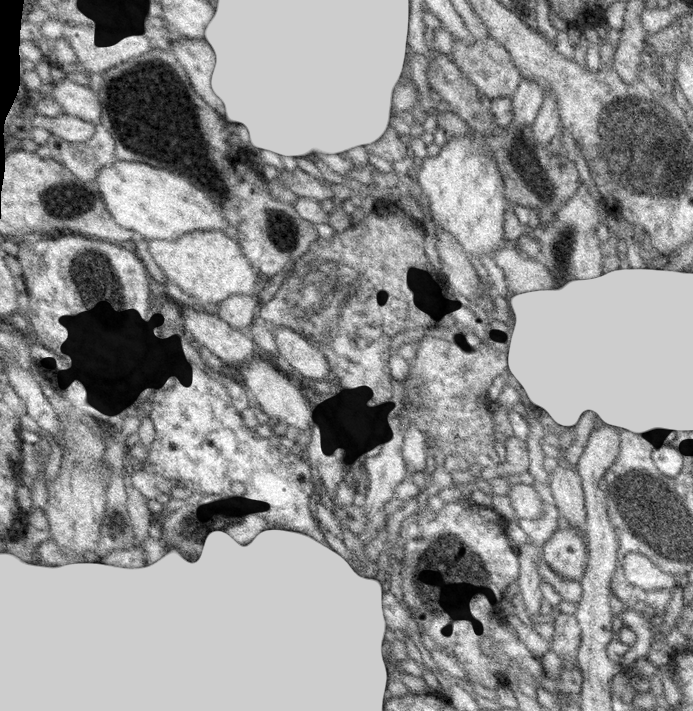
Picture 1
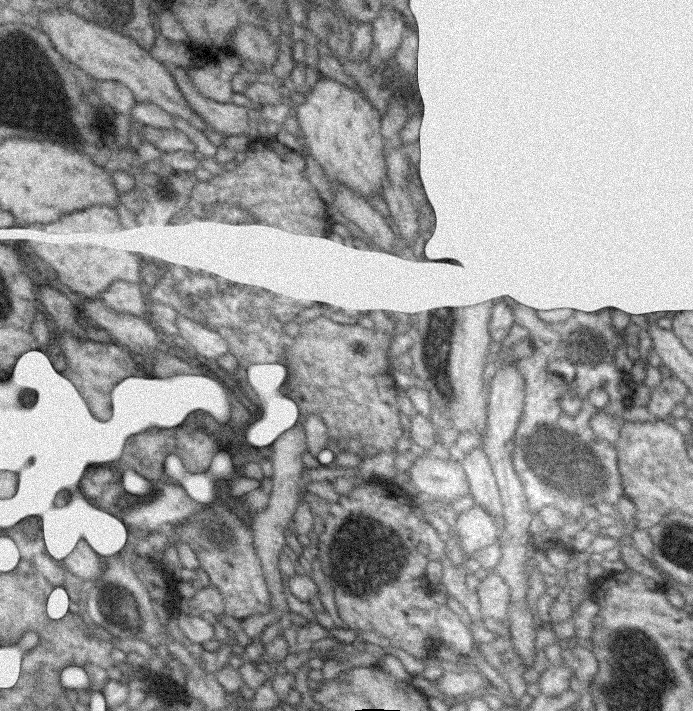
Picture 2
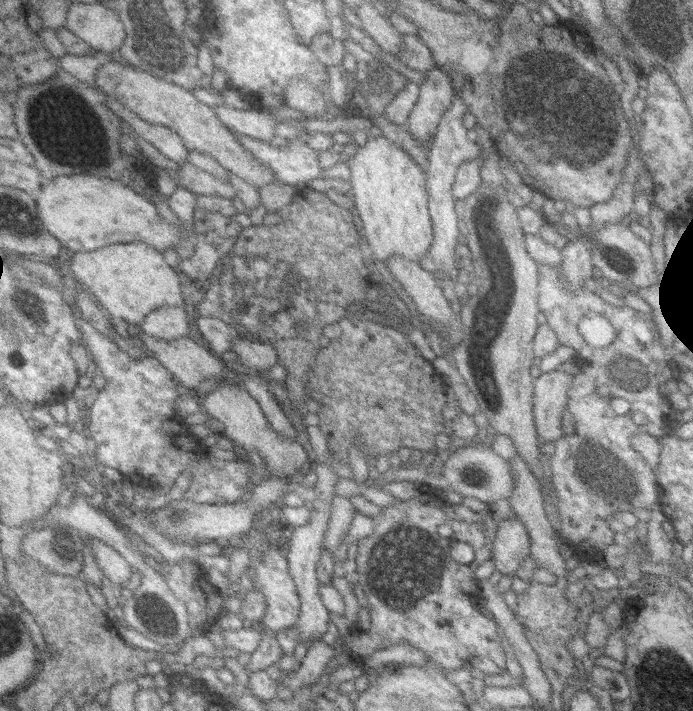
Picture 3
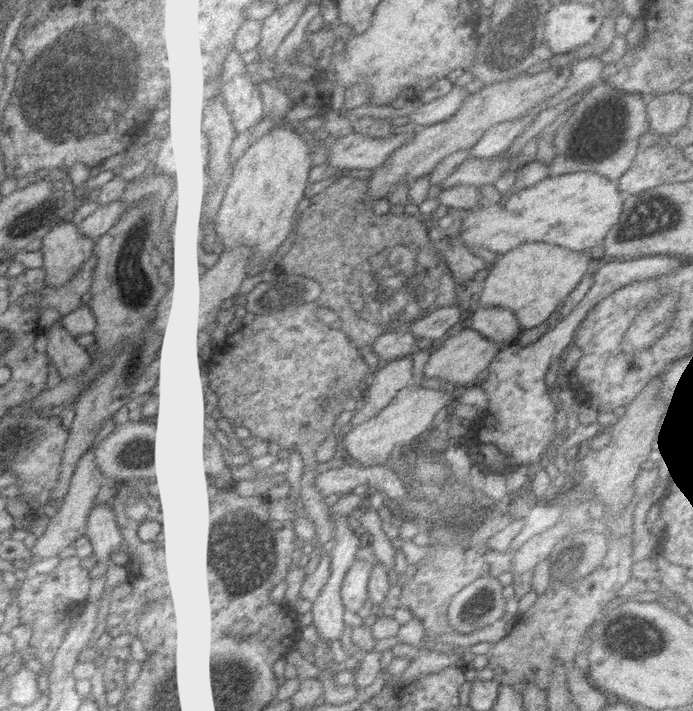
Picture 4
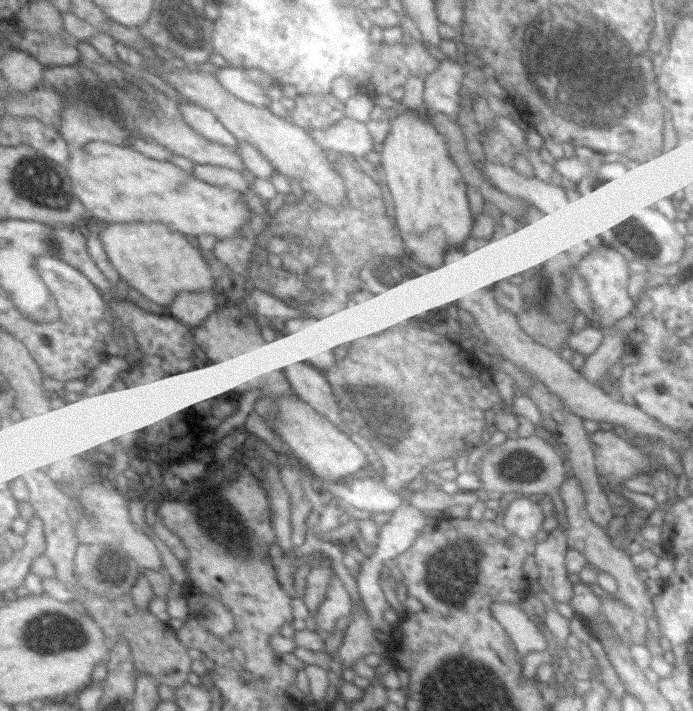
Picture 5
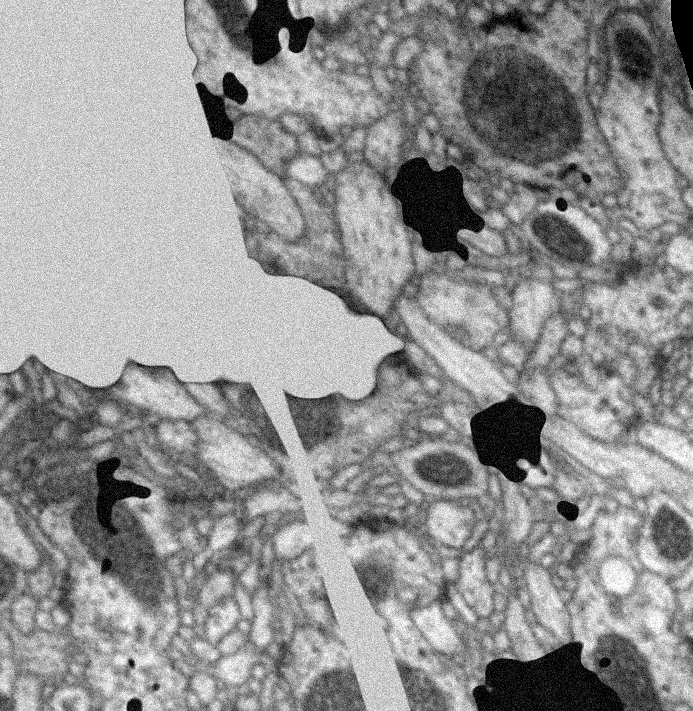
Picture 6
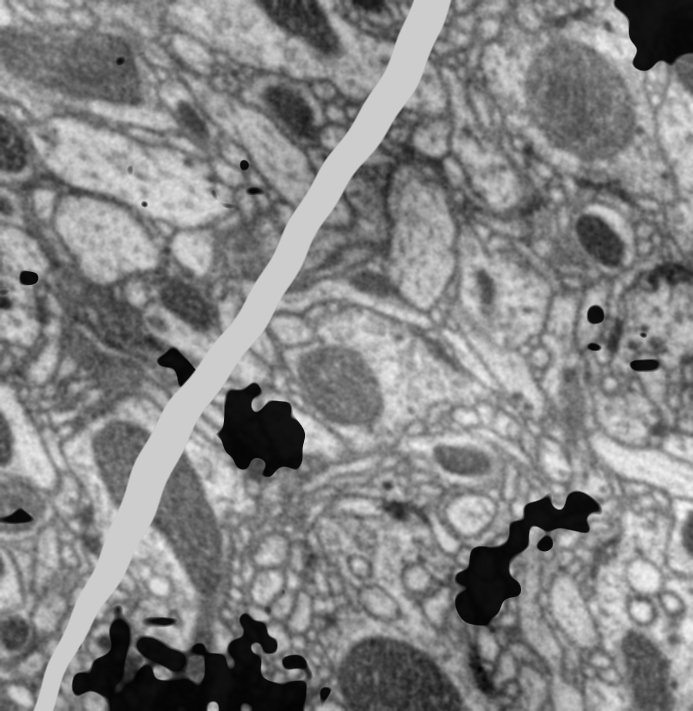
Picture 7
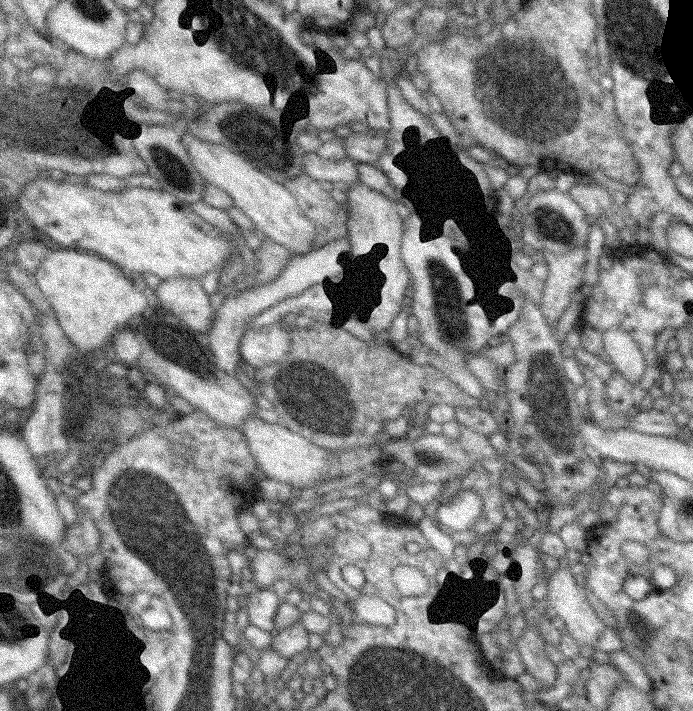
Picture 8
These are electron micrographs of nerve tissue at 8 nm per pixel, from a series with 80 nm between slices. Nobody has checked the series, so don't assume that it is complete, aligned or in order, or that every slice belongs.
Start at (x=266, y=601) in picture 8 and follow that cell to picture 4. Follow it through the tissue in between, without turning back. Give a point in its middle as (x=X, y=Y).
(x=352, y=591)

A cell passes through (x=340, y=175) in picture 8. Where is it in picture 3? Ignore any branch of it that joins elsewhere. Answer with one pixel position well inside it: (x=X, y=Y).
(x=298, y=164)

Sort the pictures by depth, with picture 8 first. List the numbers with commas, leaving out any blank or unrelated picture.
8, 7, 6, 5, 4, 3, 2, 1

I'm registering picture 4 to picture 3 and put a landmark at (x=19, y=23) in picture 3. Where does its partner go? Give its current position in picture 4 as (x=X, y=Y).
(x=652, y=26)

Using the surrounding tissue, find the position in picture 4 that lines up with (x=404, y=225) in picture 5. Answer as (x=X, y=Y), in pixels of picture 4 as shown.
(x=277, y=242)

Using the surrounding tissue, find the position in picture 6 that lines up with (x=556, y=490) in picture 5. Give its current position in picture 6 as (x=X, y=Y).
(x=479, y=496)

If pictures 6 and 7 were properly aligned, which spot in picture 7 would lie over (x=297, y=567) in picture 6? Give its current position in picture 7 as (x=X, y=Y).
(x=340, y=536)

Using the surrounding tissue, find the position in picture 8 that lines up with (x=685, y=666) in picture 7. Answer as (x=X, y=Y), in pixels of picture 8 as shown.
(x=682, y=637)

